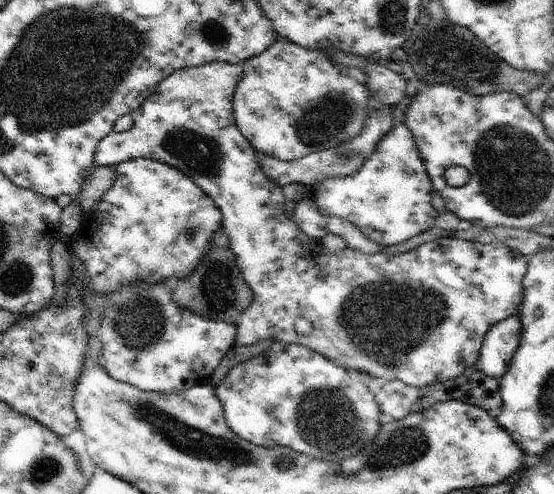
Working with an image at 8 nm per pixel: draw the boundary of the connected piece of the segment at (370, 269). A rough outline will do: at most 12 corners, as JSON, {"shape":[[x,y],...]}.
{"shape":[[243,67],[161,81],[99,167],[175,167],[254,298],[236,344],[418,388],[519,313],[530,256],[329,253],[241,135]]}

